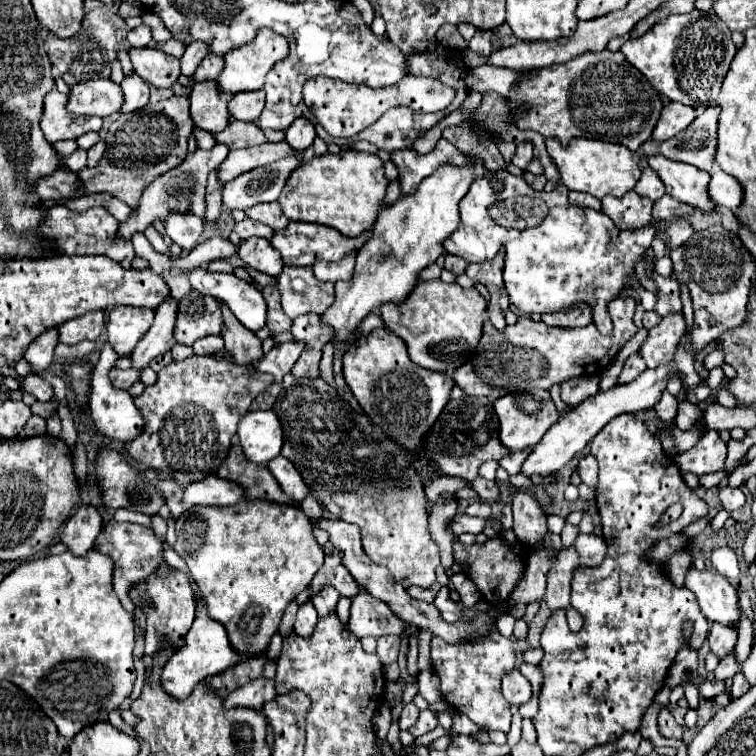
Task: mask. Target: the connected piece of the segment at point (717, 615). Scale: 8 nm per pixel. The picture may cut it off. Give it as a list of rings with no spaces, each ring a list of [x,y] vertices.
[[[693,565],[685,575],[685,587],[697,595],[701,611],[713,623],[739,625],[739,603],[735,587],[717,571],[697,571]]]

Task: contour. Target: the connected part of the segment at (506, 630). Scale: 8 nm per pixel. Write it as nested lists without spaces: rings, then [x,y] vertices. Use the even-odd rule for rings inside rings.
[[[506,613],[499,617],[496,626],[502,635],[506,637],[511,637],[513,634],[515,623],[516,623],[516,618]]]

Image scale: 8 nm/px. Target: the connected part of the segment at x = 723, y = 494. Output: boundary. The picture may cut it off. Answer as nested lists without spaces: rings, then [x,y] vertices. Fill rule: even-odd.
[[[727,485],[727,487],[723,487],[723,489],[719,491],[719,501],[721,501],[721,505],[723,505],[725,511],[735,511],[735,509],[743,507],[745,495],[743,495],[743,491],[741,491],[739,487],[731,489],[731,487]]]

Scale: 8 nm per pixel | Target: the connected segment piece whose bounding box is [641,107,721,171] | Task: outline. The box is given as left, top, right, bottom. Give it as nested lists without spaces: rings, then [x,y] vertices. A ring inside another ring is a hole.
[[[719,107],[703,109],[687,129],[683,129],[677,137],[669,141],[655,141],[649,139],[641,147],[643,157],[651,155],[665,155],[671,161],[683,161],[695,165],[697,169],[711,171],[715,163],[717,151],[717,121],[719,121]]]

